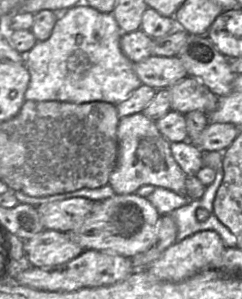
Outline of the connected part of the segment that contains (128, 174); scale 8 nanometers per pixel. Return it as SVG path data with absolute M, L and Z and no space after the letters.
M142 112L120 118L117 128L118 158L110 174L109 185L116 195L133 194L144 185L152 185L185 195L187 175L174 160L170 142L159 132L156 123Z

